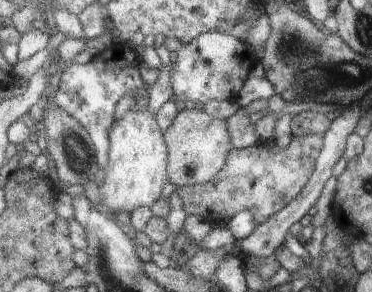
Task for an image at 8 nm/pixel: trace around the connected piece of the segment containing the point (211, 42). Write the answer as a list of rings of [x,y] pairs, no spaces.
[[[208,31],[197,36],[191,43],[182,44],[181,49],[173,55],[170,72],[171,90],[175,100],[184,99],[187,105],[202,107],[210,101],[232,101],[238,100],[238,95],[242,89],[250,71],[259,62],[256,52],[246,42],[241,42],[233,36],[227,36],[218,31]]]

